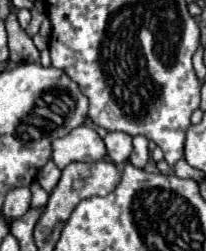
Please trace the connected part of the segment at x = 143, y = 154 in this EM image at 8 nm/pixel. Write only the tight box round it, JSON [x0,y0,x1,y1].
[129,136,149,168]

